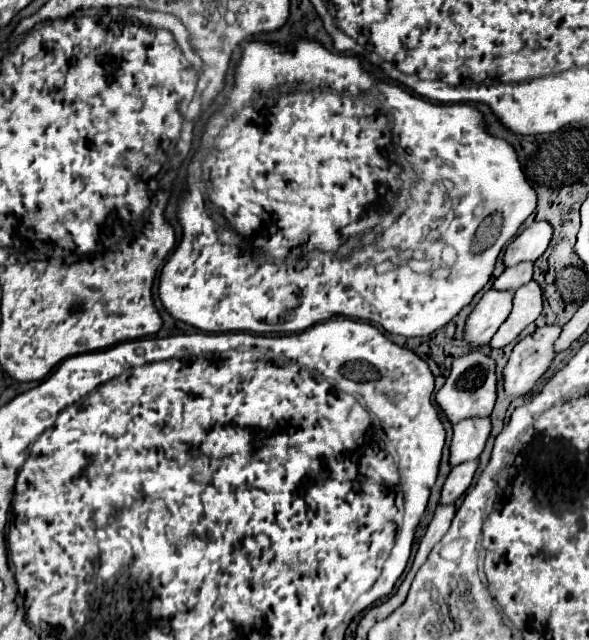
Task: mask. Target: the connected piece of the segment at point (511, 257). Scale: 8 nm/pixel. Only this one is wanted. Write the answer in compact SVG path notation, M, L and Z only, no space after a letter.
M544 221L532 223L506 247L504 265L514 267L522 261L536 261L548 247L550 239L552 239L550 223L544 223Z

